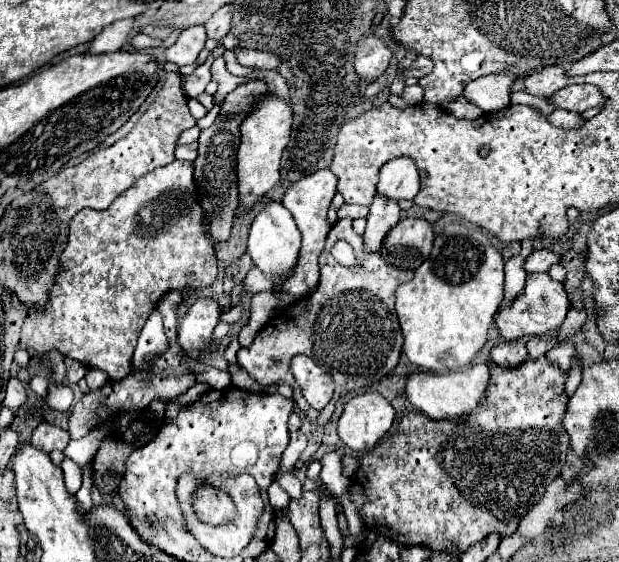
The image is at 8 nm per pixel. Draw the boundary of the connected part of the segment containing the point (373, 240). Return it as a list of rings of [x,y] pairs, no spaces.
[[[375,195],[373,203],[371,203],[371,215],[367,217],[367,229],[363,233],[365,251],[377,253],[381,249],[385,235],[399,221],[399,211],[401,209],[399,209],[397,201],[391,201],[391,199],[385,199],[381,195]]]

